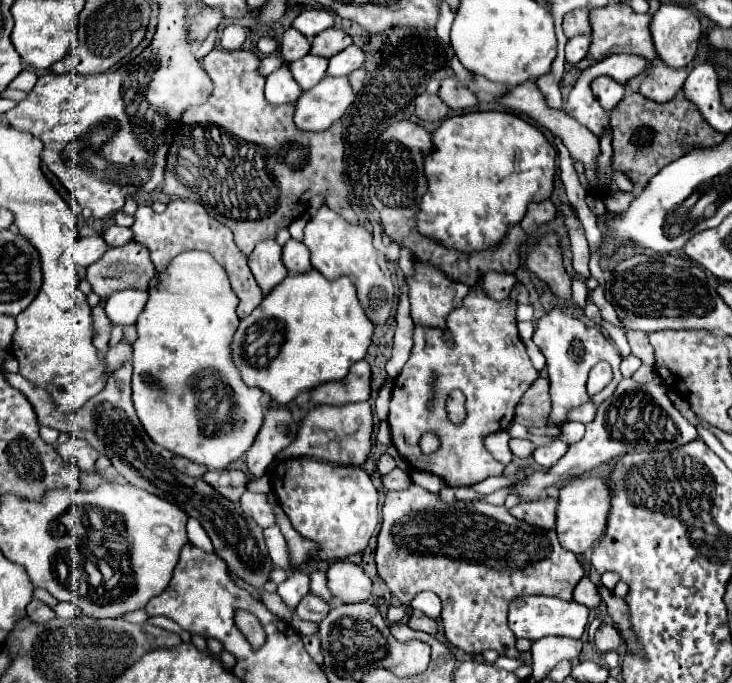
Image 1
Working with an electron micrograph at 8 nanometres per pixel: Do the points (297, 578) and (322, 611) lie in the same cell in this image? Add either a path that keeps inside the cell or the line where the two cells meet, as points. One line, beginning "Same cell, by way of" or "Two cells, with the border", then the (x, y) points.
Two cells, with the border (294, 611), (295, 608), (298, 606), (298, 603), (300, 603), (300, 601), (302, 601), (302, 599), (306, 597), (306, 595), (308, 595), (309, 592)

